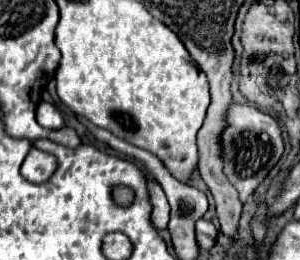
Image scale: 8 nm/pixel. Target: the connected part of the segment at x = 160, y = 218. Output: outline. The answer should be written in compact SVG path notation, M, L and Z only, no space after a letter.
M147 177L147 191L149 191L149 203L153 207L153 227L159 231L167 229L167 215L169 215L169 203L165 199L165 193L161 185Z

